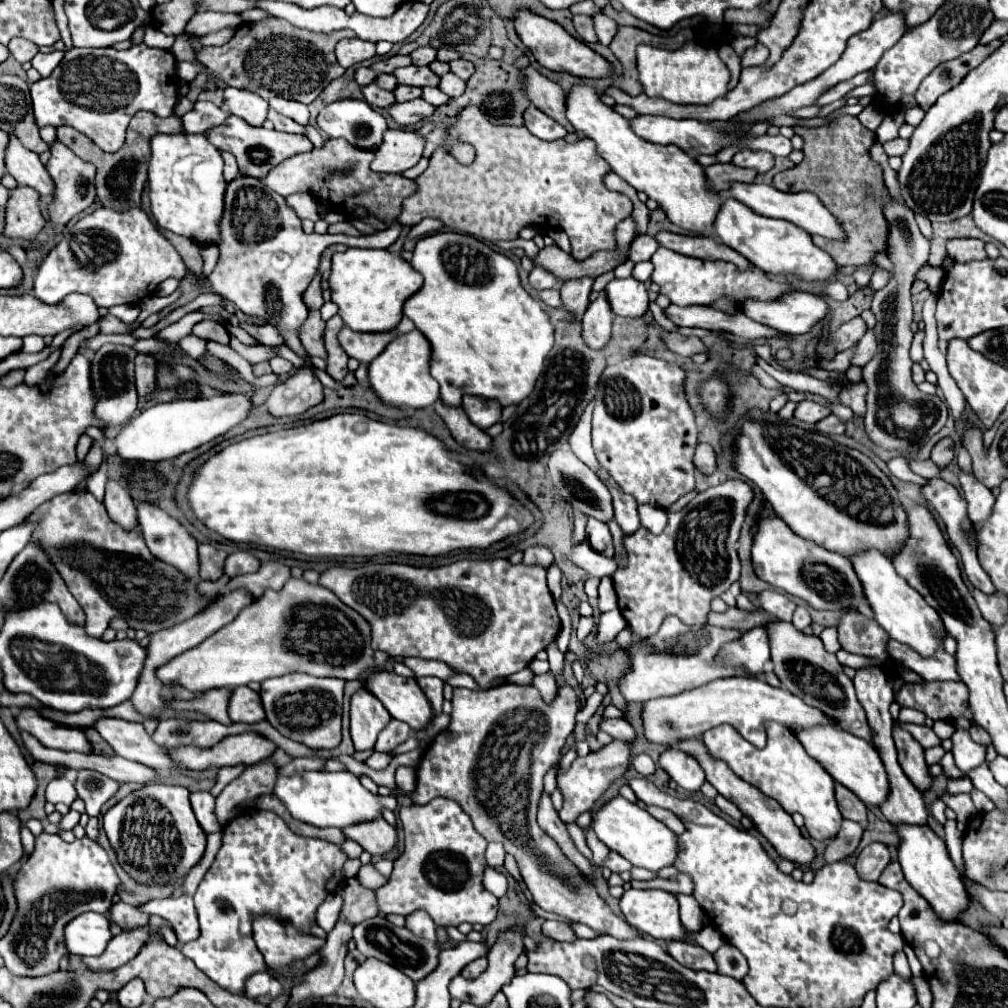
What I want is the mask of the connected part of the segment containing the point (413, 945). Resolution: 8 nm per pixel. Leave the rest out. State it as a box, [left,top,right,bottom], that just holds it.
[353,915,443,983]

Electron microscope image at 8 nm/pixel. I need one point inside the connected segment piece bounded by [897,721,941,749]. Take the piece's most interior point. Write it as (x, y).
(925, 737)

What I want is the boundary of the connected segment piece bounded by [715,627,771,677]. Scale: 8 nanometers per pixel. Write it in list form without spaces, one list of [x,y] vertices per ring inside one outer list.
[[[755,627],[743,633],[741,639],[731,641],[723,647],[719,657],[715,659],[717,665],[739,665],[745,667],[751,675],[763,675],[765,663],[771,659],[769,639],[765,627]]]

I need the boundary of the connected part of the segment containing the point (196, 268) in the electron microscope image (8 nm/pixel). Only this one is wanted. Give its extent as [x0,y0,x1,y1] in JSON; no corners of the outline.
[159,229,205,281]

